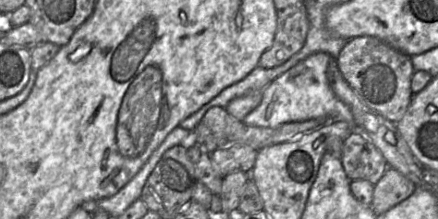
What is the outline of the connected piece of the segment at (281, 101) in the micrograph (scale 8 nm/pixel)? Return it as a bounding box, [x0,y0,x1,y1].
[243,52,355,130]

